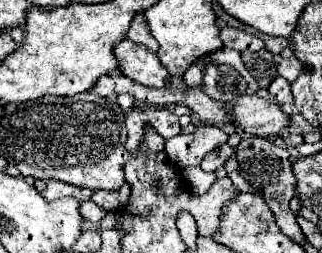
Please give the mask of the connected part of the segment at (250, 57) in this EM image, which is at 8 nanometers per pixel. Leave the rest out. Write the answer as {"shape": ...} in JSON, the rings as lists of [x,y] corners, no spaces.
{"shape":[[[261,49],[261,51],[247,51],[241,53],[245,67],[251,71],[253,79],[259,83],[259,87],[269,87],[271,81],[277,77],[277,63],[275,63],[275,55],[269,49]]]}

